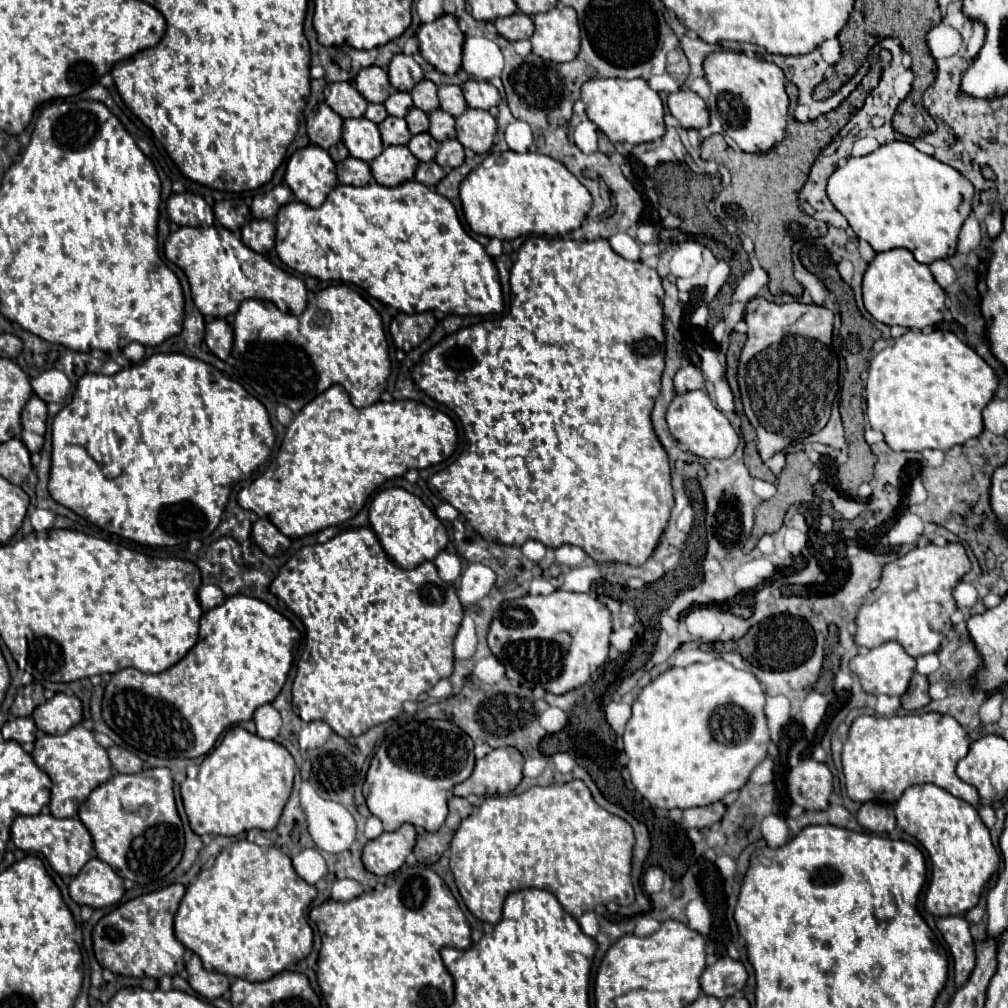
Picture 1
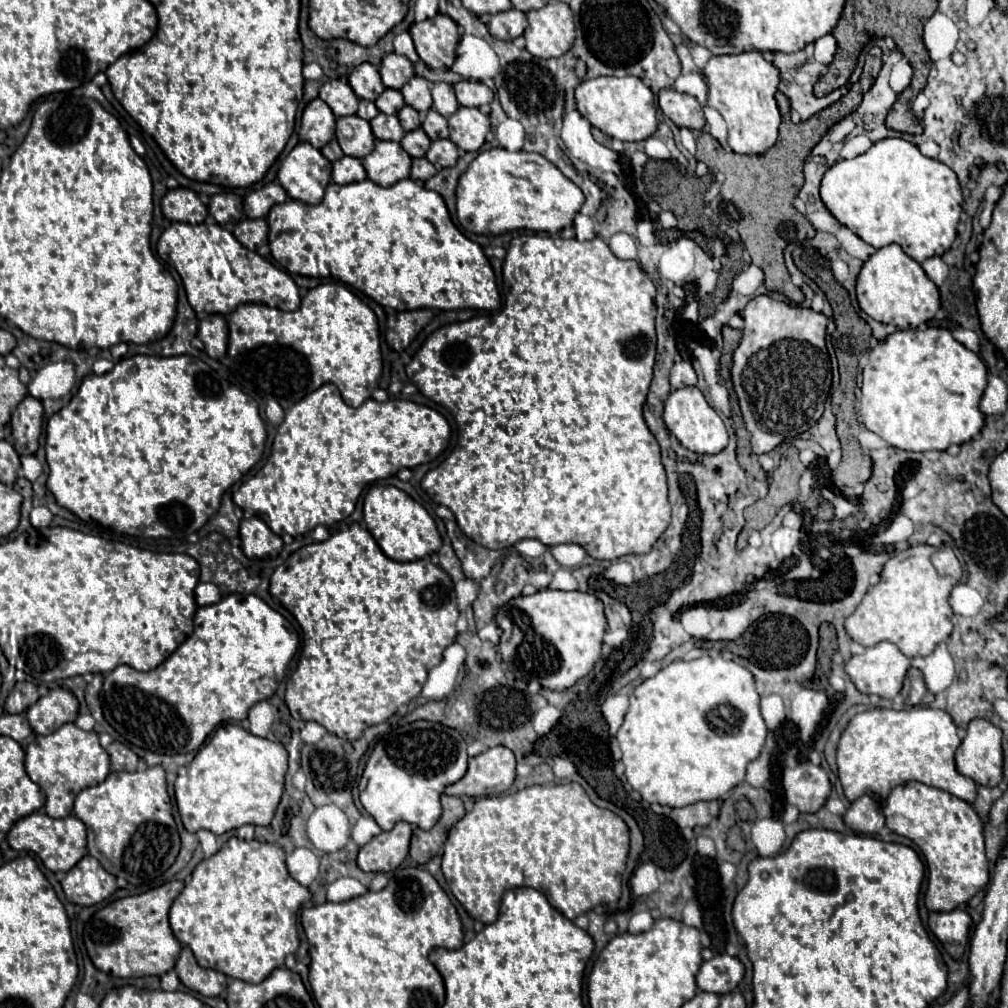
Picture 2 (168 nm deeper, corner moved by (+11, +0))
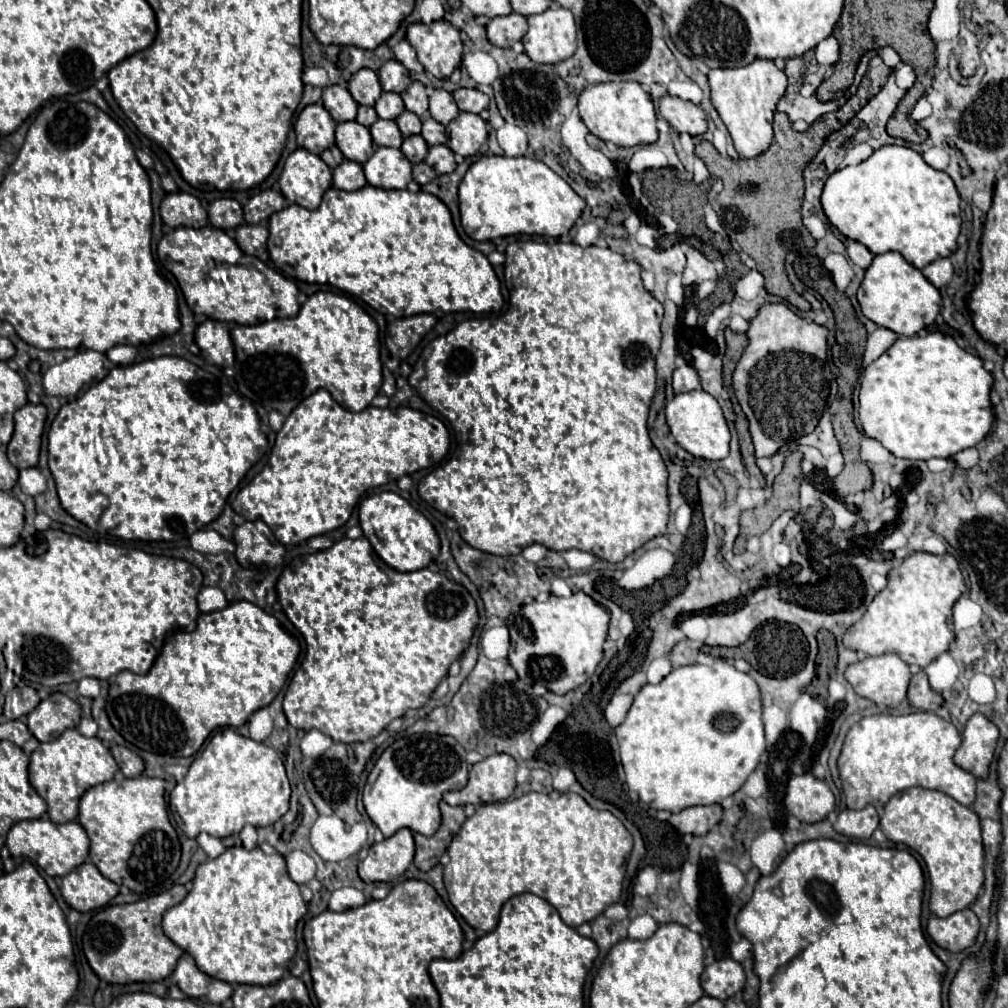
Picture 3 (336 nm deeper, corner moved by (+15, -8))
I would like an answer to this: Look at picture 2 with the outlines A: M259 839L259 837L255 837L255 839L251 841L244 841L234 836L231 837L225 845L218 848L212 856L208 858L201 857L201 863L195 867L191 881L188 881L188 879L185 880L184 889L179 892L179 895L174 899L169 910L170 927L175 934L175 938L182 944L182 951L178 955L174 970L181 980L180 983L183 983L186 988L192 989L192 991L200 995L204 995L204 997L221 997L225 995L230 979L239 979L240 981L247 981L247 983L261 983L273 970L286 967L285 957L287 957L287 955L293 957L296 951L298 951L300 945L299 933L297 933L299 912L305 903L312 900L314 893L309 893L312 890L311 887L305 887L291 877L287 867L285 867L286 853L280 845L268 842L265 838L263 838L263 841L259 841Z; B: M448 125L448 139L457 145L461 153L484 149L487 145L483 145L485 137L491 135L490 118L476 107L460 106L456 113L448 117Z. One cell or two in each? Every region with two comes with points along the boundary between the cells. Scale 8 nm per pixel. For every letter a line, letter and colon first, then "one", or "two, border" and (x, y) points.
A: two, border (182, 944), (186, 944), (190, 948), (195, 960), (201, 966), (220, 970), (229, 979)
B: one

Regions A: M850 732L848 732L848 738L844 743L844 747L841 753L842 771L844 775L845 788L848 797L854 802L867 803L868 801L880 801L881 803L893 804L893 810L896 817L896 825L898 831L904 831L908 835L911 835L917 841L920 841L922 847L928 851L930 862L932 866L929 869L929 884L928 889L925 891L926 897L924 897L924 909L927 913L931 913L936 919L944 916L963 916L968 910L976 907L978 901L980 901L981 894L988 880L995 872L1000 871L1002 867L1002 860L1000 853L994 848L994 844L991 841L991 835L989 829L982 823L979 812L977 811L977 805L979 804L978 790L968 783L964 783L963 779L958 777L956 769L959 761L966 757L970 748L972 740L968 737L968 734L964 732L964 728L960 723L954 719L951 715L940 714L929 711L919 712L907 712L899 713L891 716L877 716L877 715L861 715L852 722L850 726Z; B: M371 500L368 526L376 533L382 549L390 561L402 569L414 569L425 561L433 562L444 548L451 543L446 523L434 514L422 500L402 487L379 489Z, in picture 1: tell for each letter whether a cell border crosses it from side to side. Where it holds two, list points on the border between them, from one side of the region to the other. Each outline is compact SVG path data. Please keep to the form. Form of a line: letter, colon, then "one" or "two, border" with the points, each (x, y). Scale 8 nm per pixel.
A: two, border (894, 804), (912, 784), (932, 782), (951, 794), (963, 798), (976, 808)
B: one

